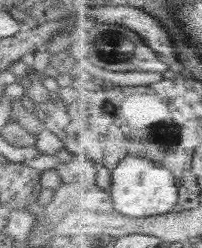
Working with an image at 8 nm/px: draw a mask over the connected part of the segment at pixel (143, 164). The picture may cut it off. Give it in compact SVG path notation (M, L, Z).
M130 157L120 167L110 174L113 178L112 199L115 209L130 217L152 217L164 215L174 211L181 199L181 187L178 185L177 175L167 167L151 159Z

